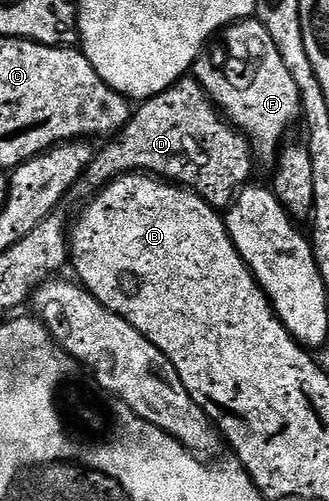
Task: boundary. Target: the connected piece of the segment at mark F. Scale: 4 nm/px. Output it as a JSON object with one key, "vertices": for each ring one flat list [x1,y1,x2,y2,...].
{"vertices":[[256,18,229,23,222,38,224,56,215,63,208,53,201,53,196,59,194,78,203,85,220,114,248,138,253,156,257,160,275,160,285,142,284,134,302,119,298,85,294,85,294,77,290,77,274,40,266,33,266,25]]}

